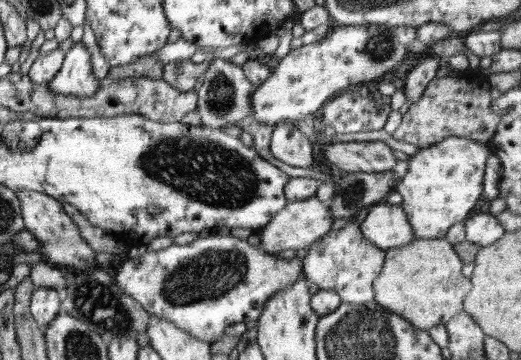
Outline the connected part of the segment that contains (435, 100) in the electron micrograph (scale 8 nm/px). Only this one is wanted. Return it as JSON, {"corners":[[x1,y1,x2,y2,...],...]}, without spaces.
{"corners":[[441,58,441,64,434,79,428,82,422,95,410,104,408,111,402,116,401,124,391,135,396,141,406,141,406,143,412,143,419,148,434,145,450,136,470,138,489,145,498,125,498,115,491,108,493,100,490,96,491,89,489,78,482,74,480,70,475,69,465,72,454,70,450,67,446,58]]}

